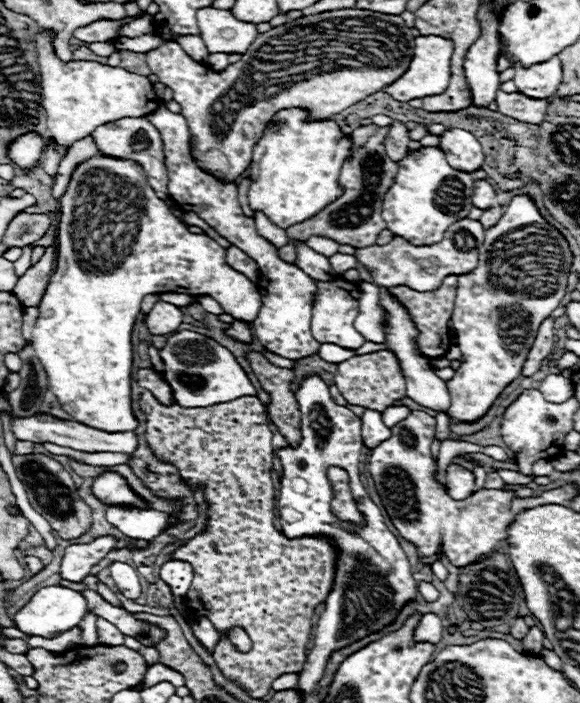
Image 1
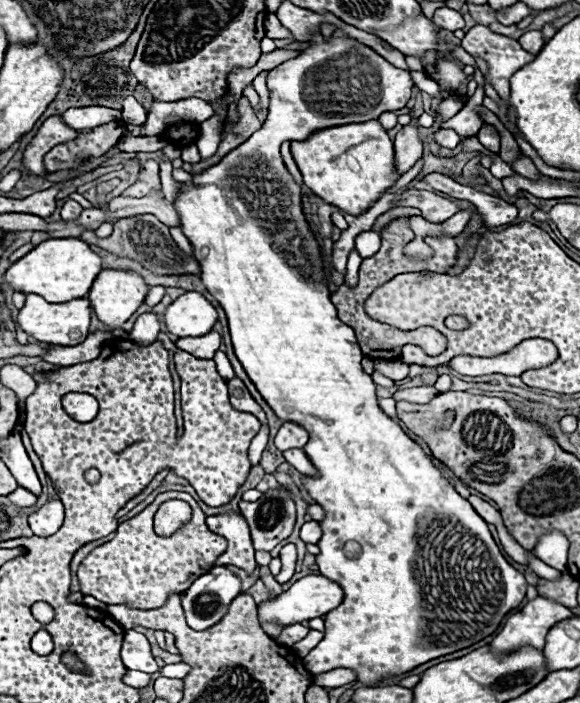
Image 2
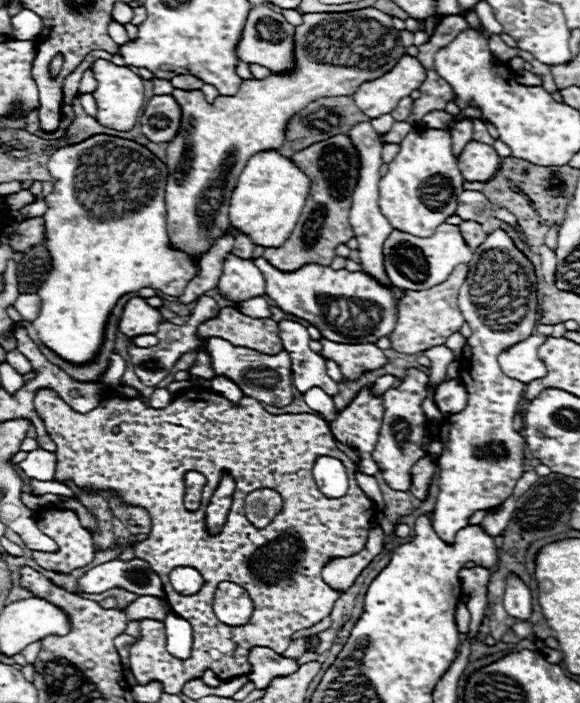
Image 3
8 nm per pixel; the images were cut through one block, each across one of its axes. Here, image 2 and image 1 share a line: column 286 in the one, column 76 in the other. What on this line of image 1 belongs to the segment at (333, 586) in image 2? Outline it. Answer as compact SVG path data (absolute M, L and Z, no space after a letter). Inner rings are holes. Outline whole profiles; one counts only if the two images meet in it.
M46 586L46 588L40 588L32 598L30 602L14 614L14 624L18 630L22 630L24 634L30 634L30 636L44 636L44 638L54 638L74 626L78 626L80 618L86 614L86 608L88 608L88 602L84 598L82 592L78 590L72 590L72 588L66 588L66 586Z

